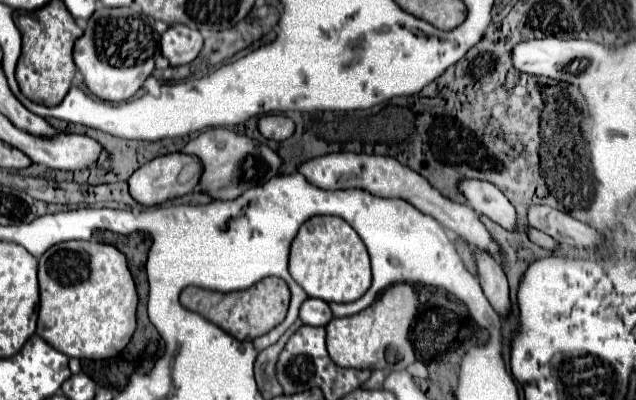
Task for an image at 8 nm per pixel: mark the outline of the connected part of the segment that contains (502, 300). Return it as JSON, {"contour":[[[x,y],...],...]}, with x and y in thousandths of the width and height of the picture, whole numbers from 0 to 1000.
{"contour":[[[745,623],[745,648],[752,658],[752,698],[761,723],[761,738],[786,788],[799,783],[802,778],[799,703],[789,678],[789,663],[783,653],[774,653],[767,633],[755,633],[755,623]]]}

